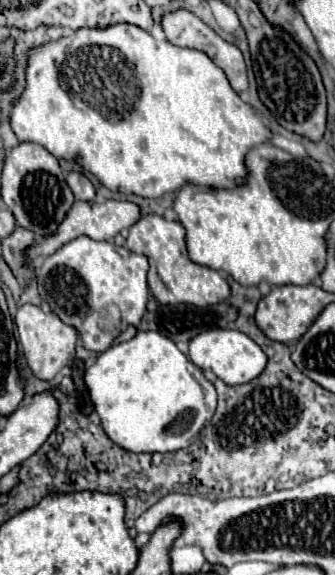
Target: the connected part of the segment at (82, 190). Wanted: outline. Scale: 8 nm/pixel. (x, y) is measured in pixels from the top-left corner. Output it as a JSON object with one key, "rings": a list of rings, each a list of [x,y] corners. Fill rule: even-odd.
{"rings":[[[70,172],[70,176],[68,176],[66,182],[68,182],[68,186],[72,188],[72,192],[74,192],[74,196],[76,196],[78,200],[86,200],[86,202],[92,202],[92,200],[94,200],[96,190],[94,190],[92,182],[90,182],[84,174],[80,174],[80,172]]]}

